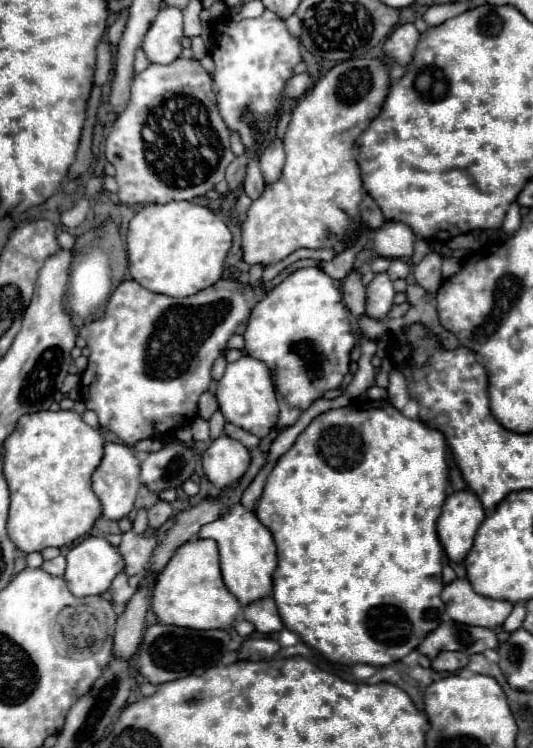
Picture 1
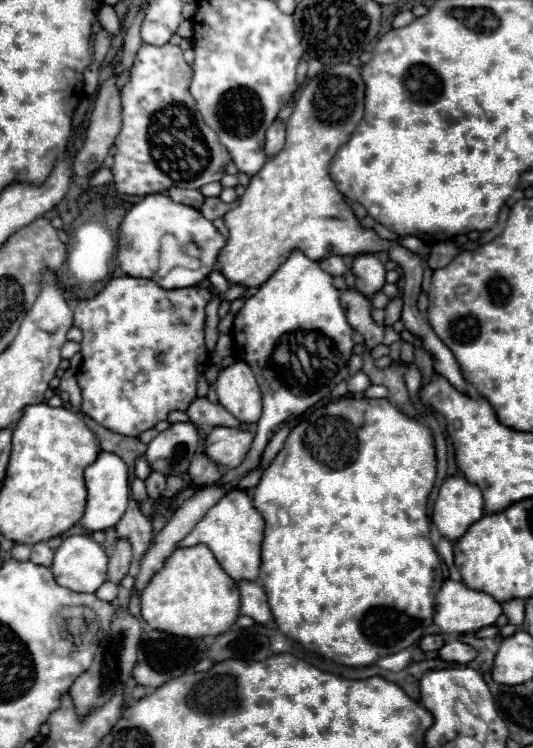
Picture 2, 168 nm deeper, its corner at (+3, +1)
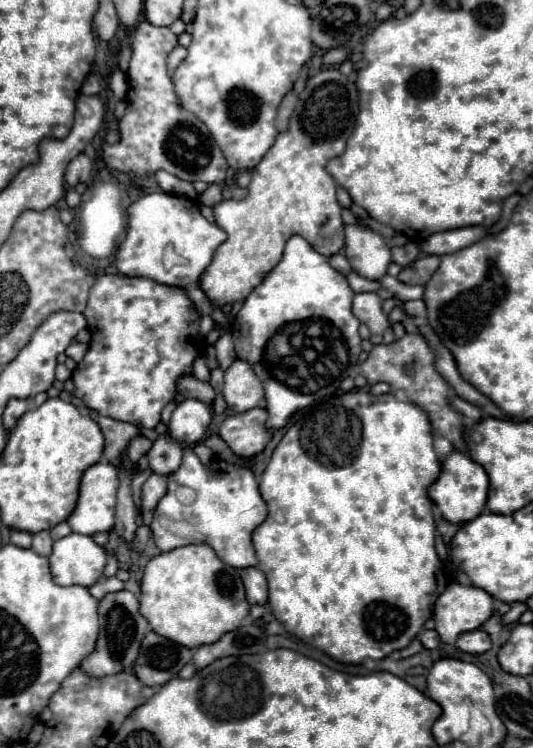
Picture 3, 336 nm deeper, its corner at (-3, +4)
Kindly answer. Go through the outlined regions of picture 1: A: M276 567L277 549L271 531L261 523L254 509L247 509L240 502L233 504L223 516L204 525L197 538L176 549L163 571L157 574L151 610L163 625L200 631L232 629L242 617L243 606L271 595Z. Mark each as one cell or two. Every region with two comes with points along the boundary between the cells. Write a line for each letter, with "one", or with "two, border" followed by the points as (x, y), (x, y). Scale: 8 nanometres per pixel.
A: two, border (197, 538), (210, 538), (217, 545), (219, 568), (223, 583), (242, 606)

